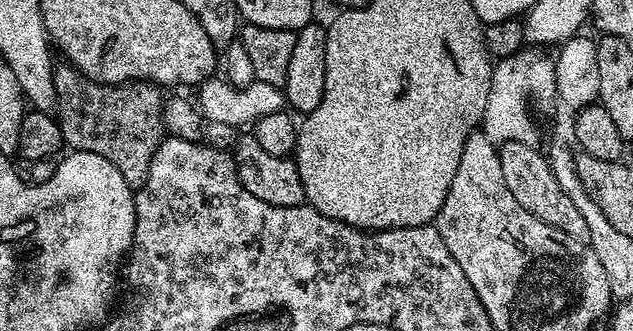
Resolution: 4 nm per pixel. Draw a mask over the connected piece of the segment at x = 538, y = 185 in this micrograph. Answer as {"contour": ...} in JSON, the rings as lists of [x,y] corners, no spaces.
{"contour":[[[522,141],[499,144],[498,154],[502,165],[502,177],[506,177],[506,186],[509,187],[510,193],[514,193],[514,201],[518,201],[522,209],[534,213],[538,221],[546,221],[546,225],[575,239],[587,240],[586,220],[582,218],[582,213],[578,213],[574,201],[570,201],[570,197],[562,193],[562,185],[558,185],[547,158],[541,152],[539,155],[536,149],[533,144]]]}

